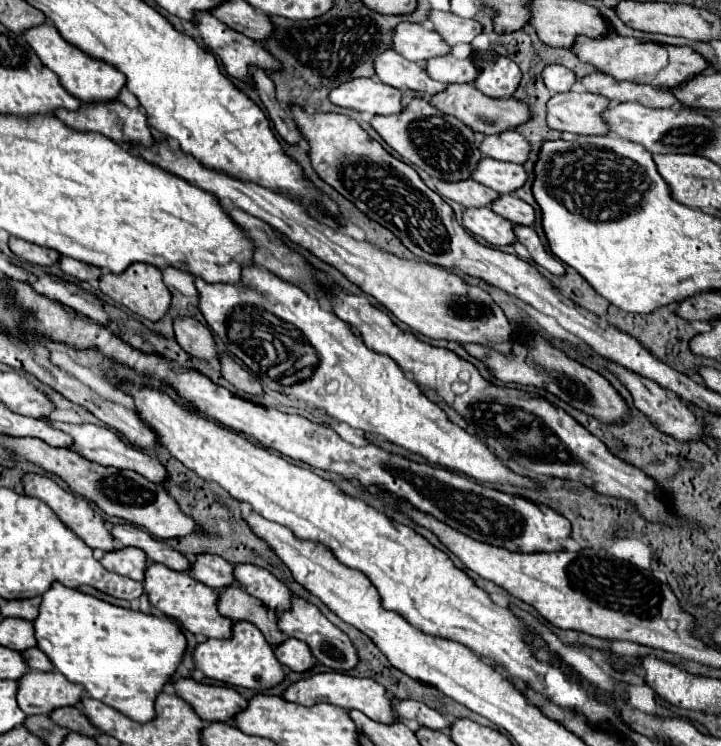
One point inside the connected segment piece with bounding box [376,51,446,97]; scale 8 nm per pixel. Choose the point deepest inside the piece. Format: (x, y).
(391, 68)

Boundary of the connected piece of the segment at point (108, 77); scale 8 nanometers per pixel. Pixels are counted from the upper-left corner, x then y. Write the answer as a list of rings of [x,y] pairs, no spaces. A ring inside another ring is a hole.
[[[50,21],[38,27],[30,27],[22,35],[28,41],[28,45],[34,49],[34,53],[40,57],[40,61],[60,77],[62,87],[84,103],[112,101],[126,83],[124,75],[118,69],[112,69],[112,65],[108,65],[106,61],[94,61],[94,57],[88,57],[88,53],[80,53],[80,49],[76,49],[74,45],[68,45],[68,41],[60,37],[60,33],[54,29]]]

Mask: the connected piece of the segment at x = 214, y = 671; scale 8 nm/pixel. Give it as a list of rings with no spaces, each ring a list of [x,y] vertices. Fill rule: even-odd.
[[[236,621],[232,629],[232,639],[208,639],[194,649],[196,667],[210,679],[222,681],[234,687],[246,687],[256,691],[266,691],[276,687],[286,679],[284,665],[276,661],[274,649],[268,645],[258,627],[248,621]]]

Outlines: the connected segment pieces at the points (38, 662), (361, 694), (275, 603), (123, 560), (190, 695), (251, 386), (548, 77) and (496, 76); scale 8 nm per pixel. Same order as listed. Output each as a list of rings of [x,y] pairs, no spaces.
[[[28,649],[22,653],[22,657],[26,659],[26,663],[30,665],[32,671],[54,671],[54,665],[44,657],[44,653],[40,653],[40,649]]]
[[[314,673],[308,679],[292,683],[286,689],[284,699],[292,701],[292,703],[308,705],[308,707],[318,705],[318,703],[330,703],[330,705],[336,705],[342,709],[358,709],[366,717],[370,717],[372,721],[378,721],[378,723],[396,723],[398,721],[398,715],[392,707],[392,699],[388,697],[388,693],[382,685],[376,685],[376,681],[372,681],[372,679],[360,679],[360,677],[352,677],[346,673]]]
[[[240,563],[234,567],[234,575],[238,585],[252,597],[260,599],[268,609],[274,609],[276,613],[290,609],[290,599],[292,599],[290,589],[266,569]]]
[[[128,547],[128,549],[118,549],[114,553],[104,553],[100,563],[112,573],[130,577],[134,581],[144,581],[144,571],[148,567],[148,557],[140,549]]]
[[[176,679],[172,681],[176,693],[188,701],[194,711],[206,721],[232,721],[240,709],[248,707],[248,701],[232,687],[204,685],[194,679]]]
[[[220,355],[218,357],[220,361],[220,371],[222,371],[222,377],[232,383],[236,389],[244,391],[244,393],[252,393],[252,395],[262,395],[262,387],[258,383],[258,379],[248,373],[246,369],[242,369],[236,361],[232,361],[228,355]]]
[[[548,65],[548,67],[542,71],[542,77],[544,77],[546,87],[548,87],[552,93],[570,91],[572,85],[578,81],[576,75],[574,75],[574,71],[566,69],[564,65]]]
[[[498,55],[498,59],[494,63],[486,63],[486,61],[474,57],[474,65],[480,71],[480,75],[472,85],[488,97],[494,97],[494,99],[512,97],[520,85],[522,73],[520,73],[518,65],[514,61],[510,61],[508,57]]]

